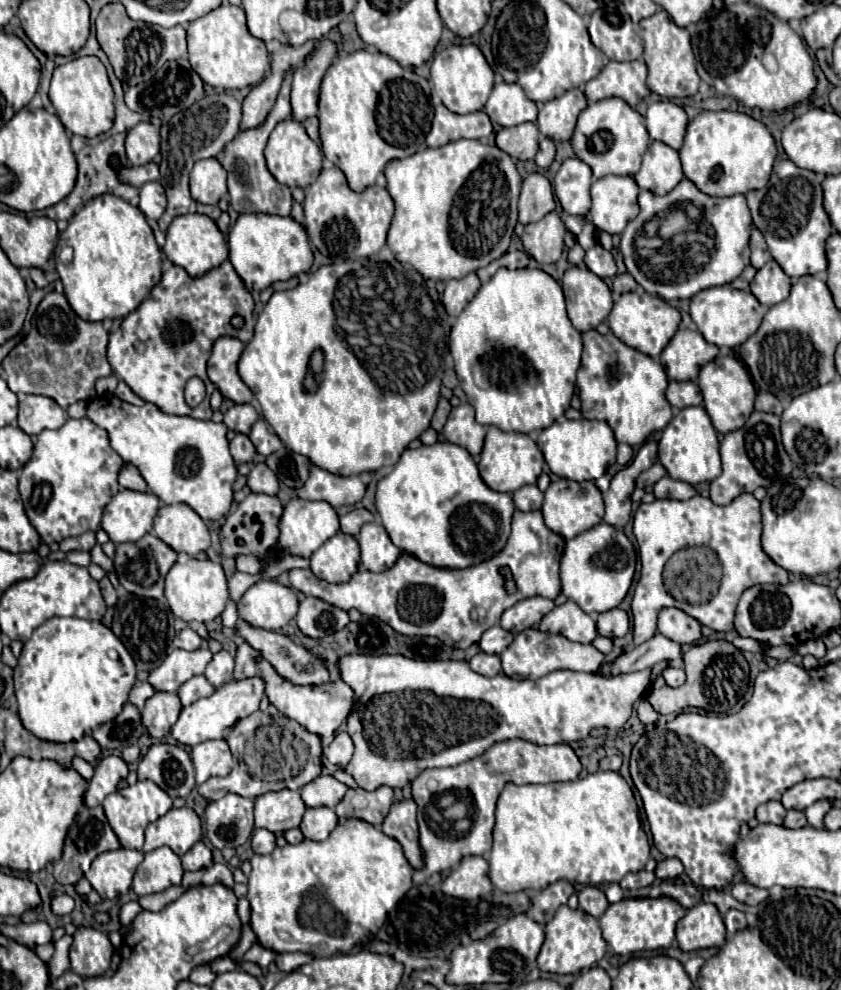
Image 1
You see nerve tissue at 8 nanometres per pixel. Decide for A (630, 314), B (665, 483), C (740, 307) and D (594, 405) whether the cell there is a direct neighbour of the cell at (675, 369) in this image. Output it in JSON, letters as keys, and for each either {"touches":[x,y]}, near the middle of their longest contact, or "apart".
{"A":{"touches":[668,343]},"B":"apart","C":{"touches":[706,339]},"D":{"touches":[664,370]}}

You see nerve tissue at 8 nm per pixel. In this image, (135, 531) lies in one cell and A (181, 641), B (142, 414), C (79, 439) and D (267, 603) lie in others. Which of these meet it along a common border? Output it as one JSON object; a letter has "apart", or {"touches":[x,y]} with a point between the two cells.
{"A":"apart","B":{"touches":[155,495]},"C":{"touches":[106,506]},"D":"apart"}

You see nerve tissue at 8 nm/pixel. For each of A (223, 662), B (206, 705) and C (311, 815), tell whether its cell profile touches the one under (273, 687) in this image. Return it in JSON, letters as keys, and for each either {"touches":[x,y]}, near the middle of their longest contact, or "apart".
{"A":"apart","B":{"touches":[263,682]},"C":"apart"}

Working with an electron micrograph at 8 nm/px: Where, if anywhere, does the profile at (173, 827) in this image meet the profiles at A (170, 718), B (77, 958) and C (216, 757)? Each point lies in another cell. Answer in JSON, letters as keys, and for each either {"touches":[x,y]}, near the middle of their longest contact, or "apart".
{"A":"apart","B":"apart","C":"apart"}

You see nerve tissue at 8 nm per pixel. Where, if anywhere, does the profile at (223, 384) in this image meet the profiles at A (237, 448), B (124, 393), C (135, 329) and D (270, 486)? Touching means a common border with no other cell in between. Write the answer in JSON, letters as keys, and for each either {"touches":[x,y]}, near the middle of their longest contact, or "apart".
{"A":"apart","B":"apart","C":{"touches":[210,354]},"D":"apart"}

